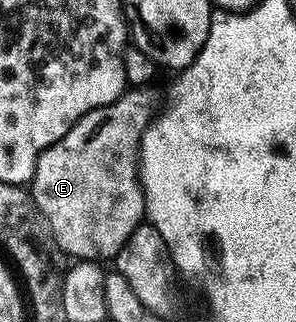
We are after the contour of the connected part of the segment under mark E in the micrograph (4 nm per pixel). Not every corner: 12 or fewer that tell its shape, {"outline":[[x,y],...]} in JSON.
{"outline":[[150,87],[89,110],[29,191],[57,246],[114,261],[145,220]]}

